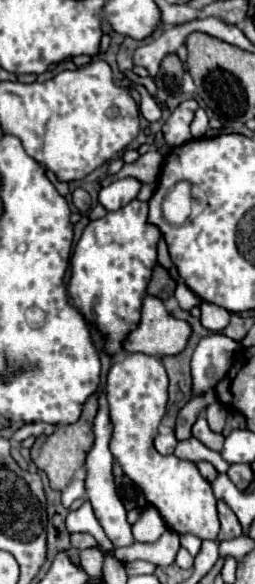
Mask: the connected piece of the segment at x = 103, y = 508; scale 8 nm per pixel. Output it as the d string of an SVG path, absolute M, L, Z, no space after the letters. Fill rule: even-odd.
M102 397L102 405L98 411L98 419L94 423L94 429L96 429L96 443L92 447L92 455L88 455L88 459L86 459L86 473L88 473L86 499L92 503L94 515L96 515L98 523L102 525L104 533L108 535L108 539L114 543L114 547L130 547L134 543L130 523L126 521L126 509L114 491L114 481L112 481L112 471L110 471L112 469L112 453L106 447L108 437L110 437L110 421L108 421L108 407L106 407L104 397Z

